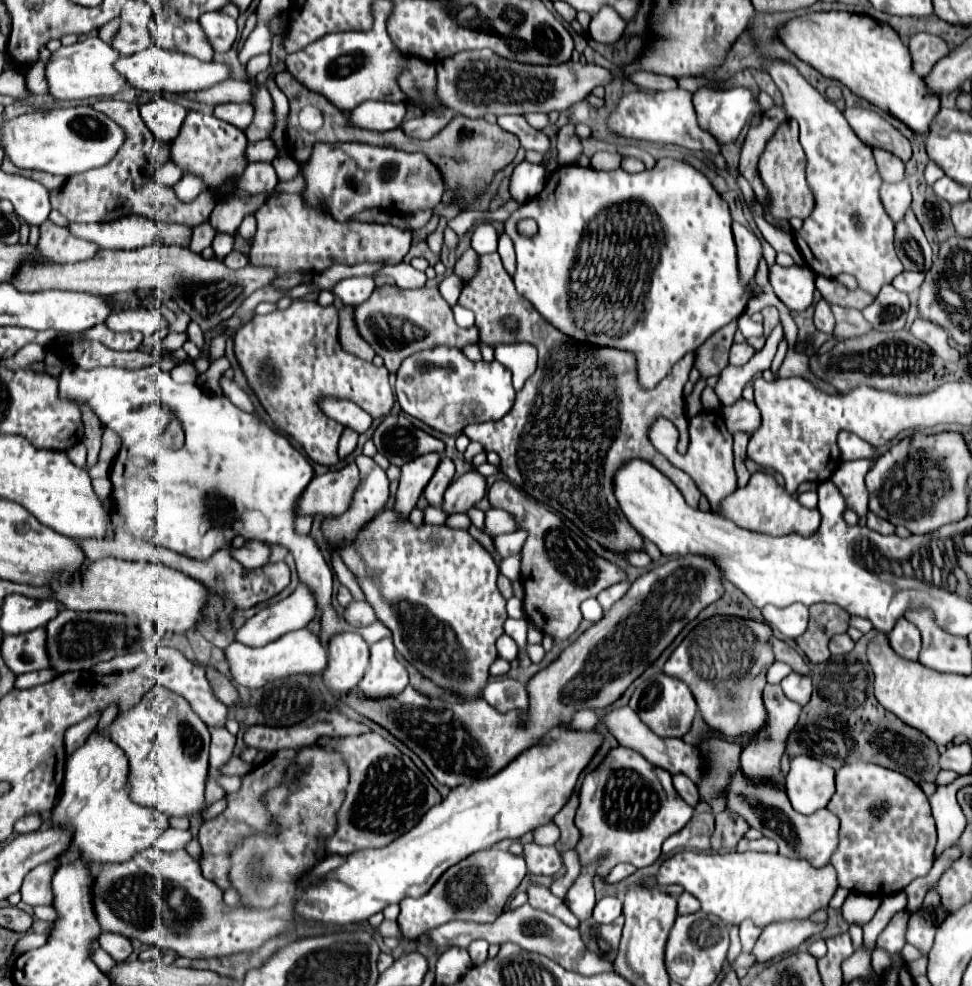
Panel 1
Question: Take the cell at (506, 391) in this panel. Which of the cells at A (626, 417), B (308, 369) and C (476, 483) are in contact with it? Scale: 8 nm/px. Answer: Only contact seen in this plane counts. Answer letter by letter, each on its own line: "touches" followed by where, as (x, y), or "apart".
A: touches (492, 420)
B: touches (393, 390)
C: apart

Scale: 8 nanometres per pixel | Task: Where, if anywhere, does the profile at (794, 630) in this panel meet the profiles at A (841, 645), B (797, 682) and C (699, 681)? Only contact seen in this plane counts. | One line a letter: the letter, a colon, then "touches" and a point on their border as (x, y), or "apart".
A: apart
B: apart
C: touches (769, 625)

